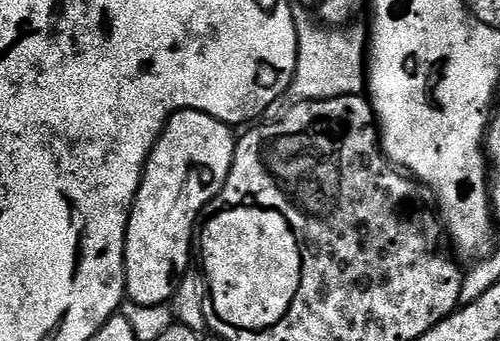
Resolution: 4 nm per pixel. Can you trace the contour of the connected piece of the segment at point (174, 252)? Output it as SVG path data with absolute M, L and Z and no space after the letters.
M177 111L167 120L163 134L155 142L151 156L147 159L147 166L143 169L139 192L135 195L135 204L131 206L131 220L127 223L127 251L123 255L123 261L127 268L125 295L130 302L139 306L161 306L174 300L179 283L192 266L190 263L191 255L193 259L197 224L210 208L211 202L223 192L223 186L231 172L237 142L236 136L231 136L231 131L228 124L200 111Z

